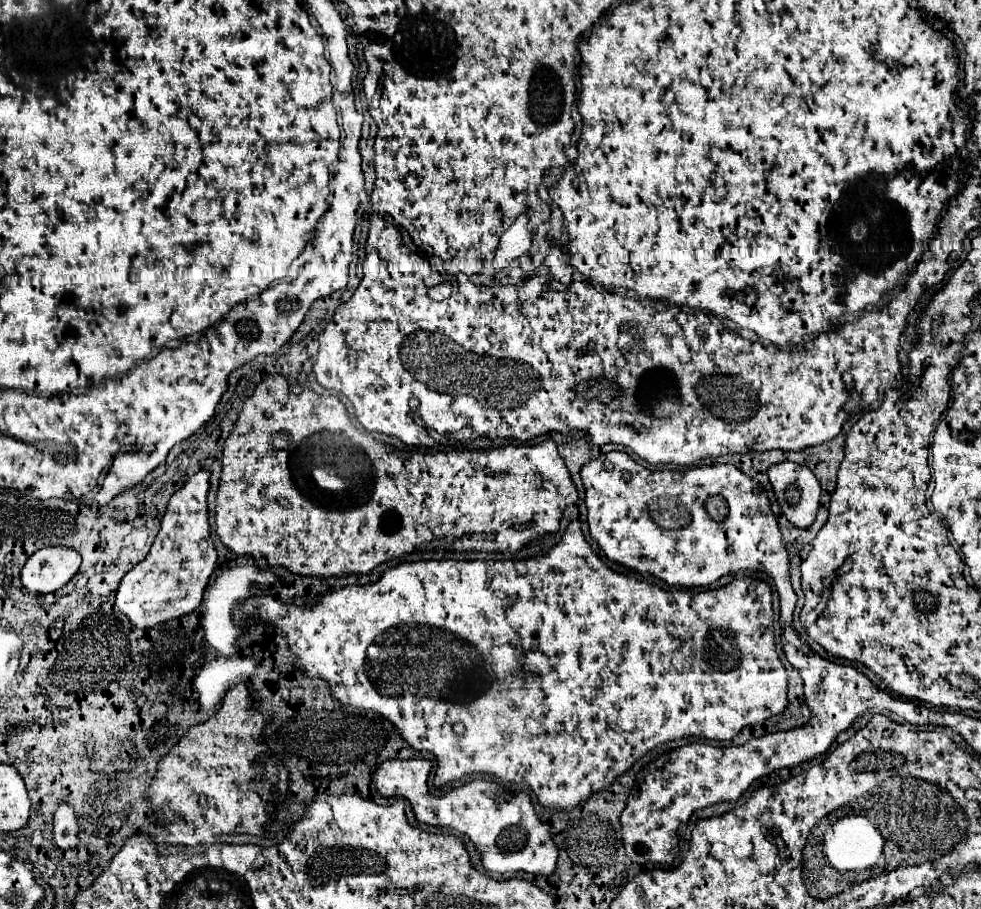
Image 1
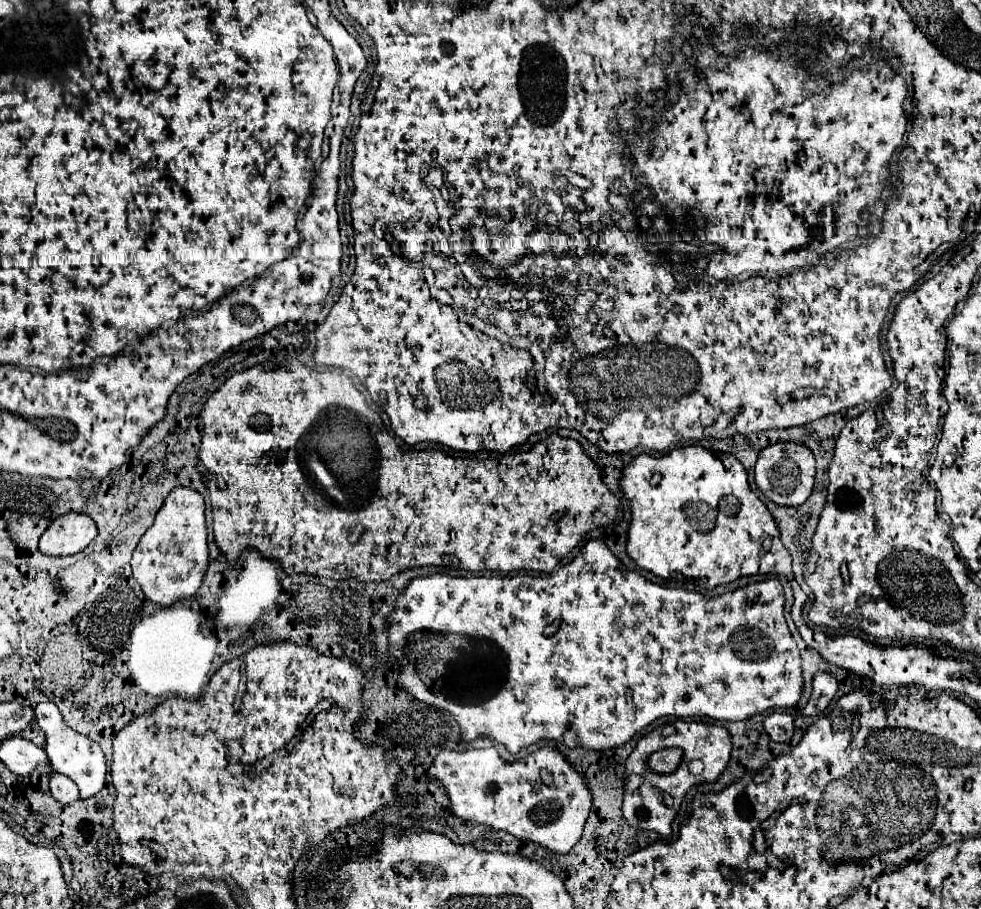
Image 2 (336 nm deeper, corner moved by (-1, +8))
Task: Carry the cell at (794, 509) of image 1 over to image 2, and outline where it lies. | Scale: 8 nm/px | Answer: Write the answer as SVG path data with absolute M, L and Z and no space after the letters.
M775 443L759 453L755 463L757 489L781 507L799 507L807 501L815 483L815 457L809 447L801 443Z

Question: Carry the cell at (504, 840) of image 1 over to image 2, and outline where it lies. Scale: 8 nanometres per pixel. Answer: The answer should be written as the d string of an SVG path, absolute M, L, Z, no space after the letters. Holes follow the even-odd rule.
M495 747L463 753L447 749L435 757L427 775L445 785L451 799L451 811L457 817L507 831L519 839L533 841L557 853L569 853L581 839L583 825L593 807L593 795L585 777L573 769L561 751L553 747L537 749L515 763L503 761ZM543 769L551 773L551 785L541 781L539 773Z

